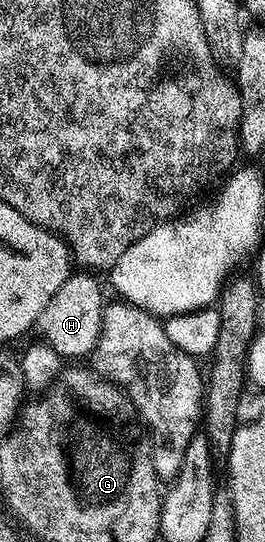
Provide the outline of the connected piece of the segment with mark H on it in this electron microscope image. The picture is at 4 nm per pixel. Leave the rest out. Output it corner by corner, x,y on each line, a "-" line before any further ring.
73,274
53,294
49,306
39,316
38,327
43,328
42,337
51,344
53,350
61,358
67,356
87,356
94,353
95,347
99,345
99,335
103,329
103,288
94,280
94,275

